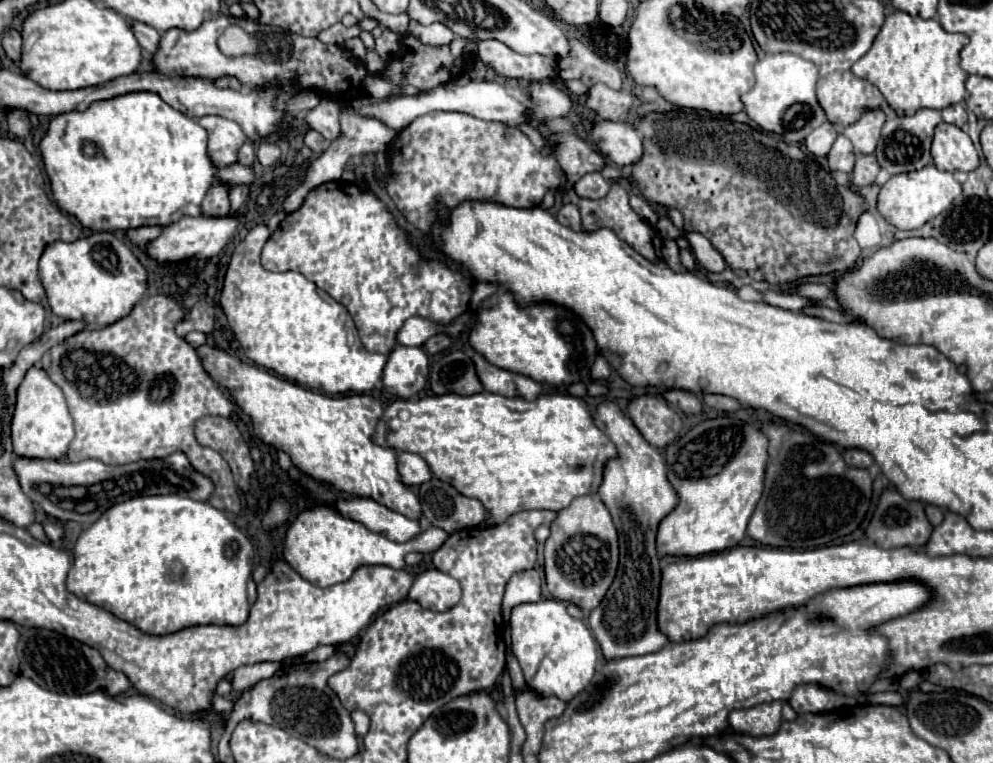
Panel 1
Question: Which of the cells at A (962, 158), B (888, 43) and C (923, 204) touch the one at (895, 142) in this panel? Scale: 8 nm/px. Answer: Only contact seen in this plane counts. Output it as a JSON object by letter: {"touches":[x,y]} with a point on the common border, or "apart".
{"A":{"touches":[931,142]},"B":{"touches":[921,108]},"C":{"touches":[911,171]}}

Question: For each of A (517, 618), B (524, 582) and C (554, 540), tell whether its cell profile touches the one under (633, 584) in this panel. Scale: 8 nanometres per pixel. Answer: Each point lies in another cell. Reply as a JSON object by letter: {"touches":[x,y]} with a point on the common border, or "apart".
{"A":{"touches":[595,640]},"B":"apart","C":{"touches":[618,550]}}

